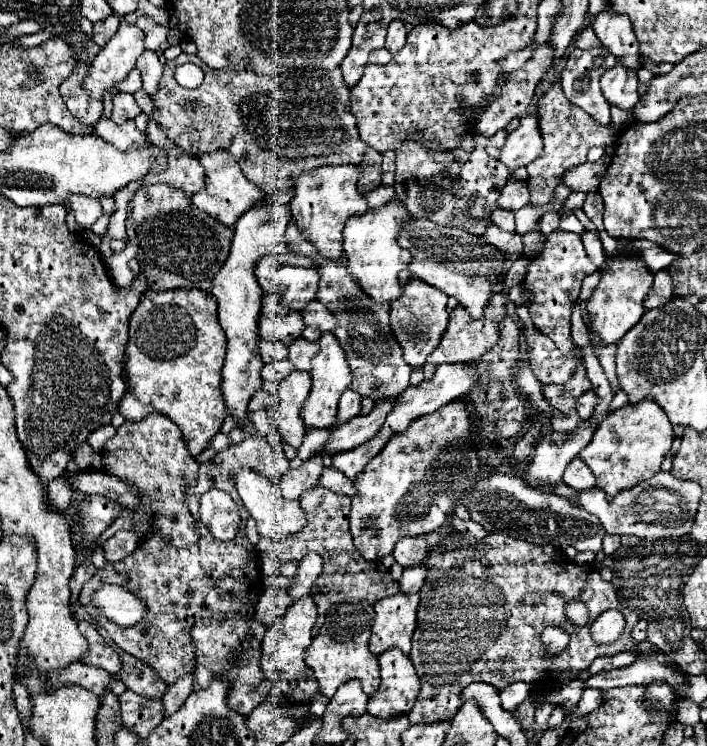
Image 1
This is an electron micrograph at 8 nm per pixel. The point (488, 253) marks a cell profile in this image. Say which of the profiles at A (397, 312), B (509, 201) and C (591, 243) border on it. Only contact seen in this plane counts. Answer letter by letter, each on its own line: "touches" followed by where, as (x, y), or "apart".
A: touches (427, 283)
B: apart
C: apart

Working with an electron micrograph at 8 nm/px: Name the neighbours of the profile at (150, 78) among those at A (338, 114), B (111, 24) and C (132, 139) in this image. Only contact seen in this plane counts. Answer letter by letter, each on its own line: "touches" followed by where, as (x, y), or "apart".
A: touches (158, 82)
B: apart
C: apart

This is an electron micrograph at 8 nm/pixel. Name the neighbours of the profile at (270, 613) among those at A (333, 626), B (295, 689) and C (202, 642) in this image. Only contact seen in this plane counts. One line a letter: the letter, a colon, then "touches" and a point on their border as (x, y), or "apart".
A: apart
B: touches (282, 616)
C: touches (258, 622)

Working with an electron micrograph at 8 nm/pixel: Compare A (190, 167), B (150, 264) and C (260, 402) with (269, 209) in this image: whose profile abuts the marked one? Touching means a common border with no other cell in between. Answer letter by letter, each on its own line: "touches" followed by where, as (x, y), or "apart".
A: apart
B: touches (225, 259)
C: touches (251, 397)

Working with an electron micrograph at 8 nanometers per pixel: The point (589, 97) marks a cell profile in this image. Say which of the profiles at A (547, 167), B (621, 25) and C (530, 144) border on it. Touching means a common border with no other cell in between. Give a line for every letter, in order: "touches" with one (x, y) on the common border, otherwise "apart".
A: touches (579, 106)
B: touches (610, 52)
C: apart

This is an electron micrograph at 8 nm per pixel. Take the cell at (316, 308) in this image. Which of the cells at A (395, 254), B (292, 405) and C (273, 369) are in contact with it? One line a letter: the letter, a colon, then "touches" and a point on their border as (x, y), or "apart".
A: apart
B: apart
C: apart

